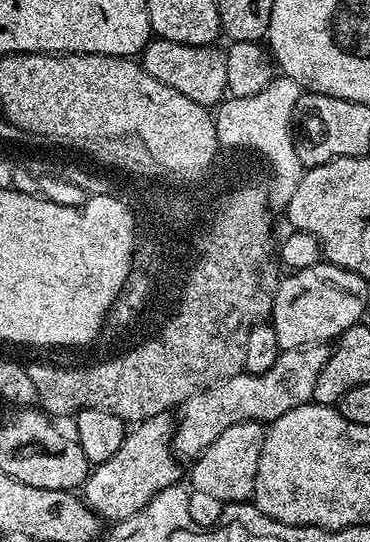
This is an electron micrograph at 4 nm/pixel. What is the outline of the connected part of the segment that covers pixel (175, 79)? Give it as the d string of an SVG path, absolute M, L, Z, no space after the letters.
M152 39L141 54L144 71L153 75L153 79L161 79L165 87L173 87L173 91L181 91L193 103L215 107L228 96L226 85L226 52L215 45L186 45L162 39Z

